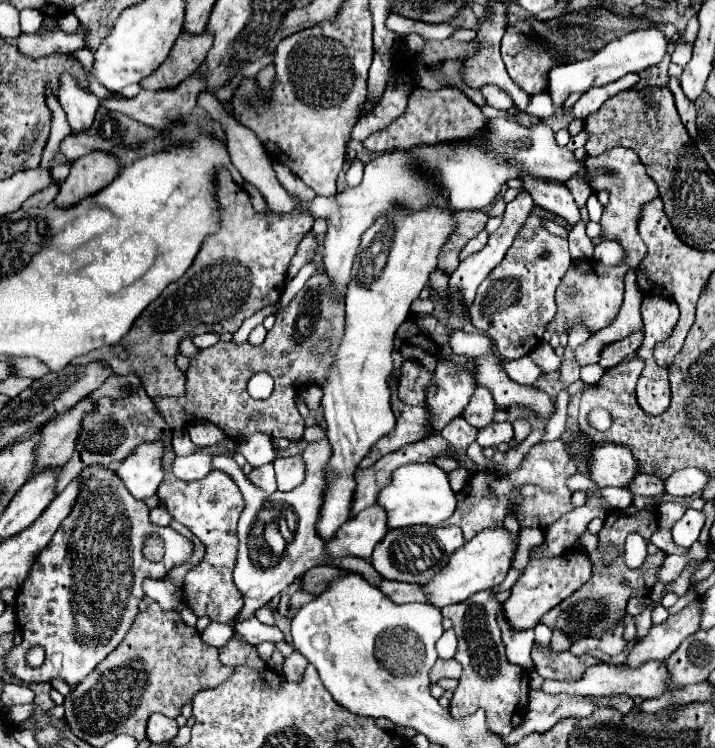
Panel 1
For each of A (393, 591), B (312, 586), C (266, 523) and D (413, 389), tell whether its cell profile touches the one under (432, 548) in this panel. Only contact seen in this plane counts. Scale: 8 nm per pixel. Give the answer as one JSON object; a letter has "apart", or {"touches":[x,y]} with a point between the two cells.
{"A":{"touches":[403,581]},"B":"apart","C":{"touches":[375,570]},"D":"apart"}

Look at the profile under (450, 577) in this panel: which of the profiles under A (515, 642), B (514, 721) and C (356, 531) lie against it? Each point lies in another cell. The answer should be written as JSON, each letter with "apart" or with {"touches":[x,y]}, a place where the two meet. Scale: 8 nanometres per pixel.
{"A":"apart","B":{"touches":[466,599]},"C":"apart"}

